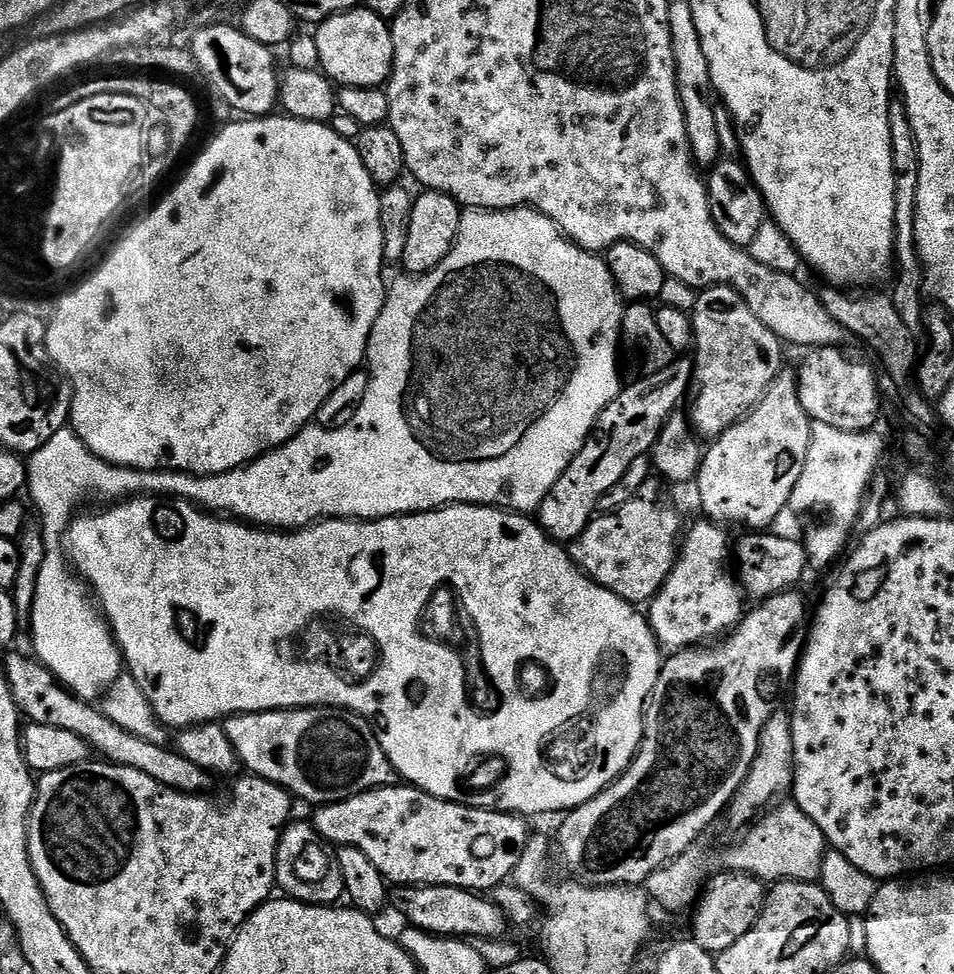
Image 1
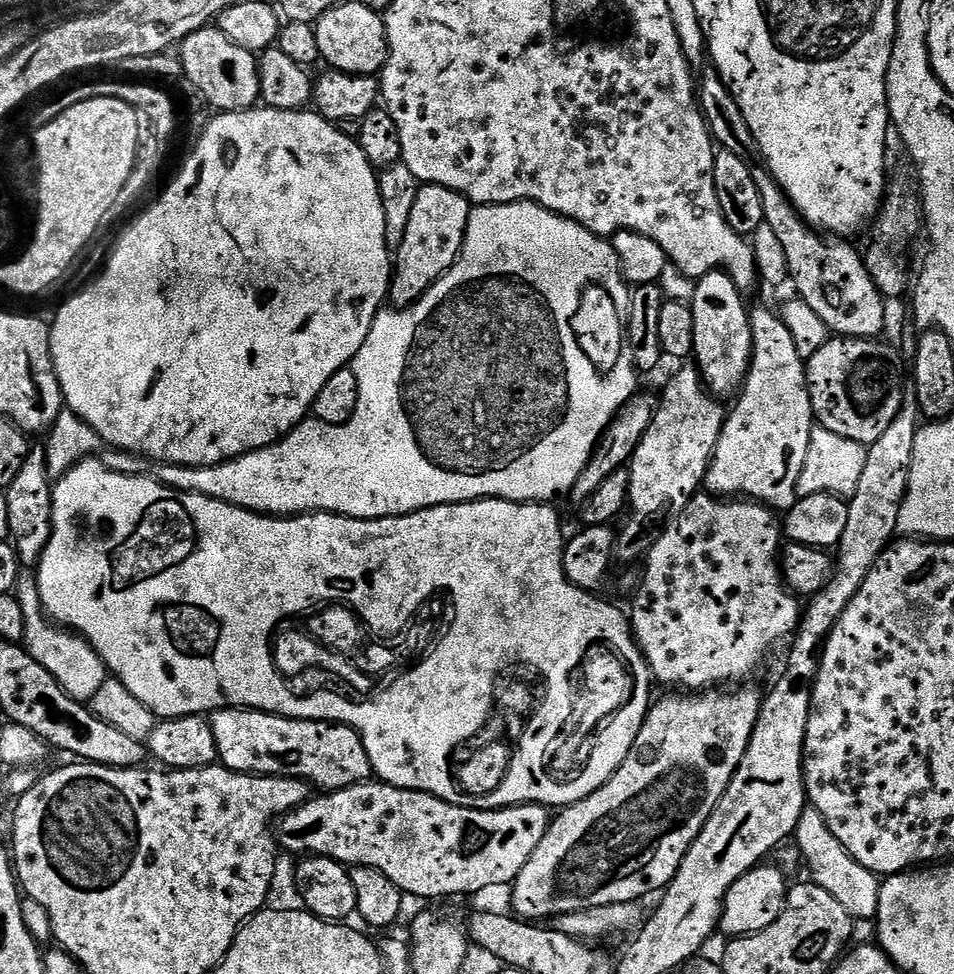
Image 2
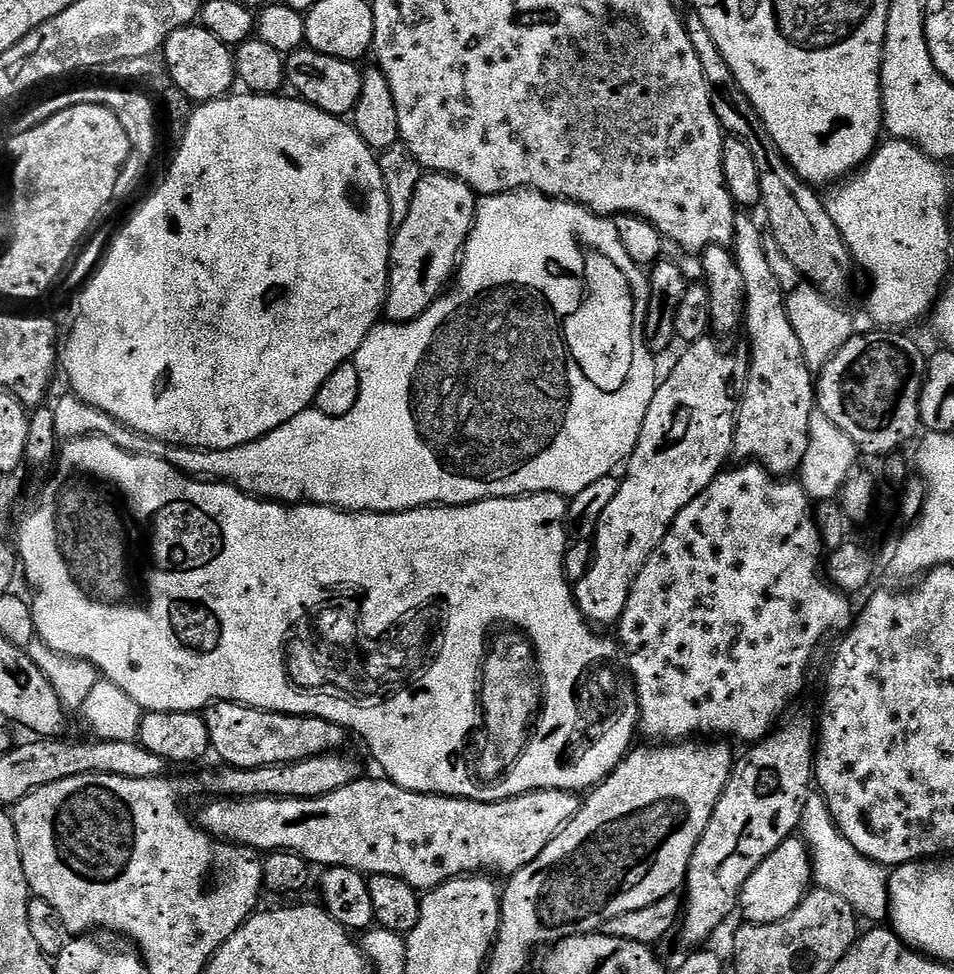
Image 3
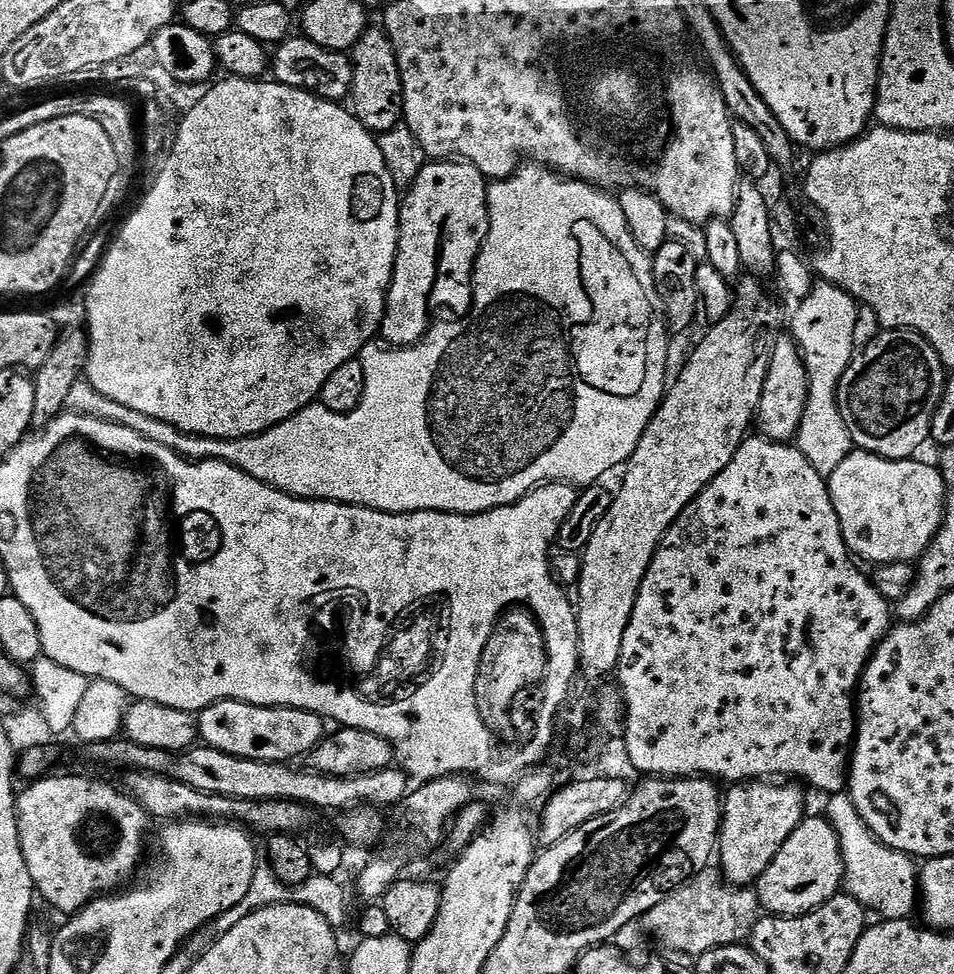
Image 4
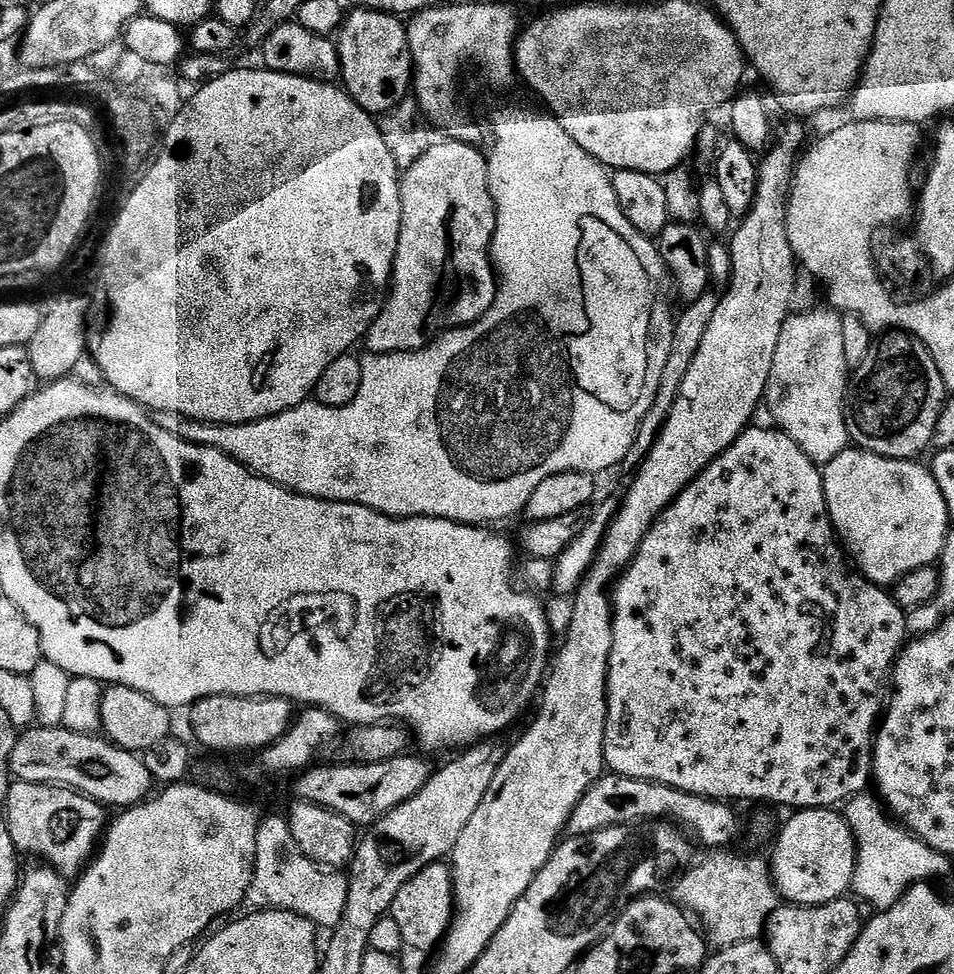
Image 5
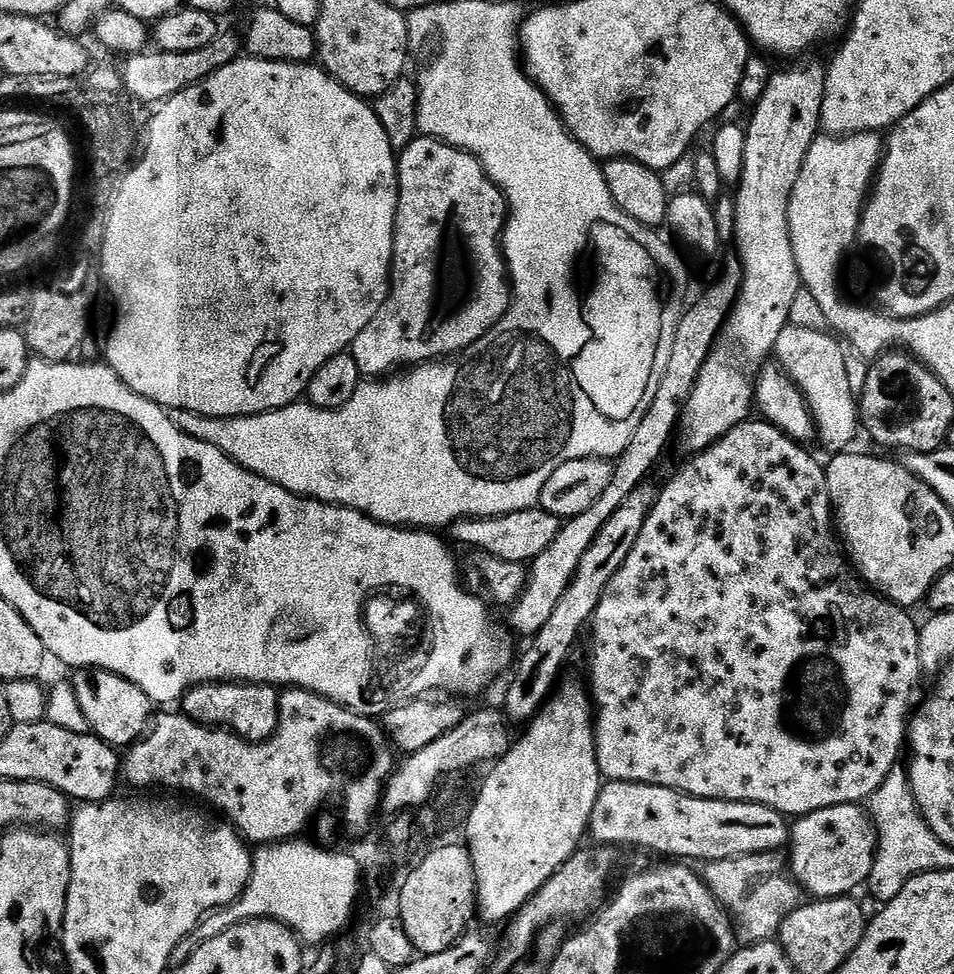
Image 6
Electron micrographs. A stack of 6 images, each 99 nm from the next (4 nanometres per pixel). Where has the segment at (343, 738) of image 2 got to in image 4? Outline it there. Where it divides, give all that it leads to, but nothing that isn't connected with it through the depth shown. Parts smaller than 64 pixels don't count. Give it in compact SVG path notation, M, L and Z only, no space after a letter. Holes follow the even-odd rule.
M219 700L198 713L198 736L207 747L222 750L238 758L283 764L295 761L295 756L307 757L326 735L325 717L301 708L263 708L241 700Z

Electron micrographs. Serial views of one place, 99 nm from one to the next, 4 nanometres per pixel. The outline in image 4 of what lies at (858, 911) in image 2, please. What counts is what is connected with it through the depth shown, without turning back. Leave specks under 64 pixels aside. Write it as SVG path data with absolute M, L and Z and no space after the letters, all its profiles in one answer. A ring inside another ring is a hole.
M832 794L827 797L828 812L826 819L839 838L840 854L843 856L844 879L843 889L847 895L854 897L859 904L872 912L874 910L883 920L904 920L913 914L912 908L916 906L918 900L918 868L914 866L913 857L905 855L904 852L894 851L881 843L866 824L862 822L852 799L846 794Z

